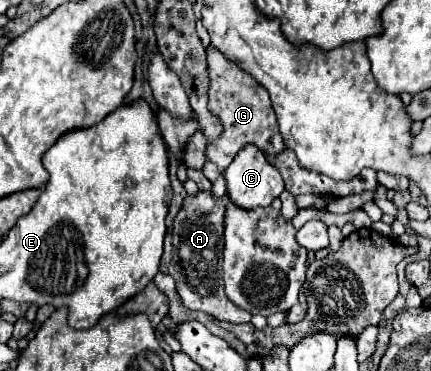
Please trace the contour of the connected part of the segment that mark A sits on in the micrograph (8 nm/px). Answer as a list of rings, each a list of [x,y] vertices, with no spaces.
[[[199,191],[195,197],[187,197],[179,211],[173,231],[167,231],[165,253],[161,259],[161,271],[175,277],[177,293],[183,305],[193,311],[205,311],[219,321],[249,323],[251,313],[231,303],[223,291],[223,273],[219,273],[219,261],[223,257],[223,215],[225,197],[215,199],[211,191]]]

